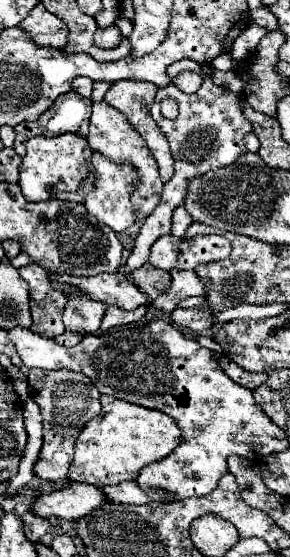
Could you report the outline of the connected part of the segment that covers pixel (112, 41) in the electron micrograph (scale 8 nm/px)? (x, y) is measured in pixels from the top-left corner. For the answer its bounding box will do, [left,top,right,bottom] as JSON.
[94,26,122,48]

